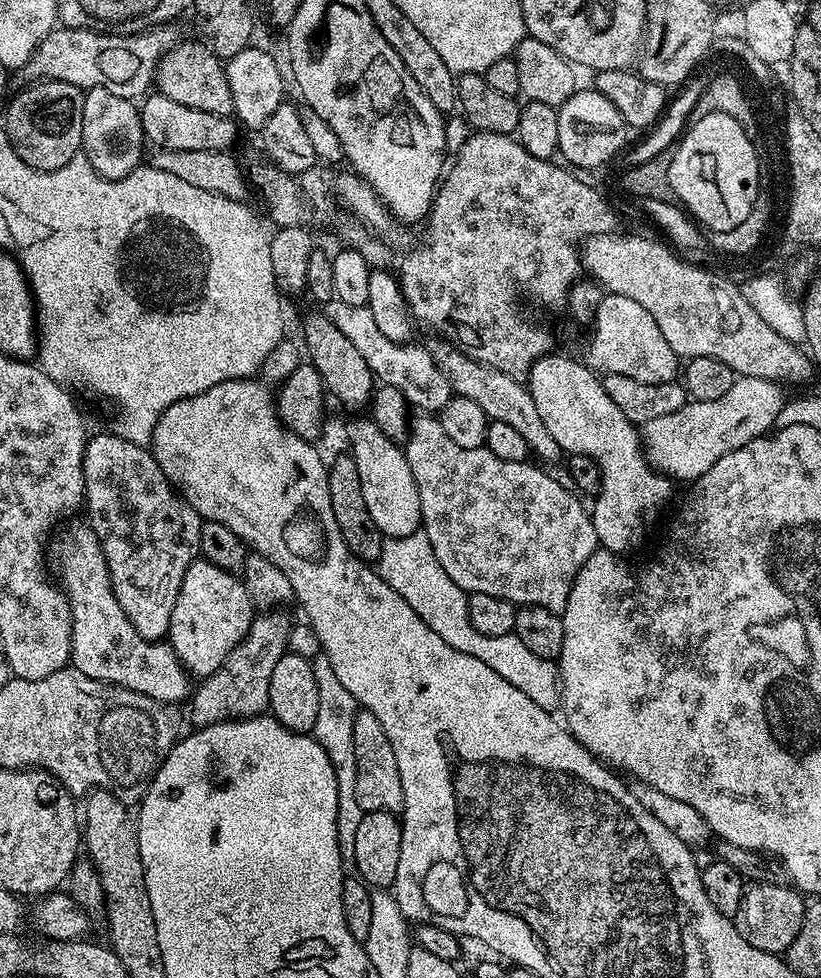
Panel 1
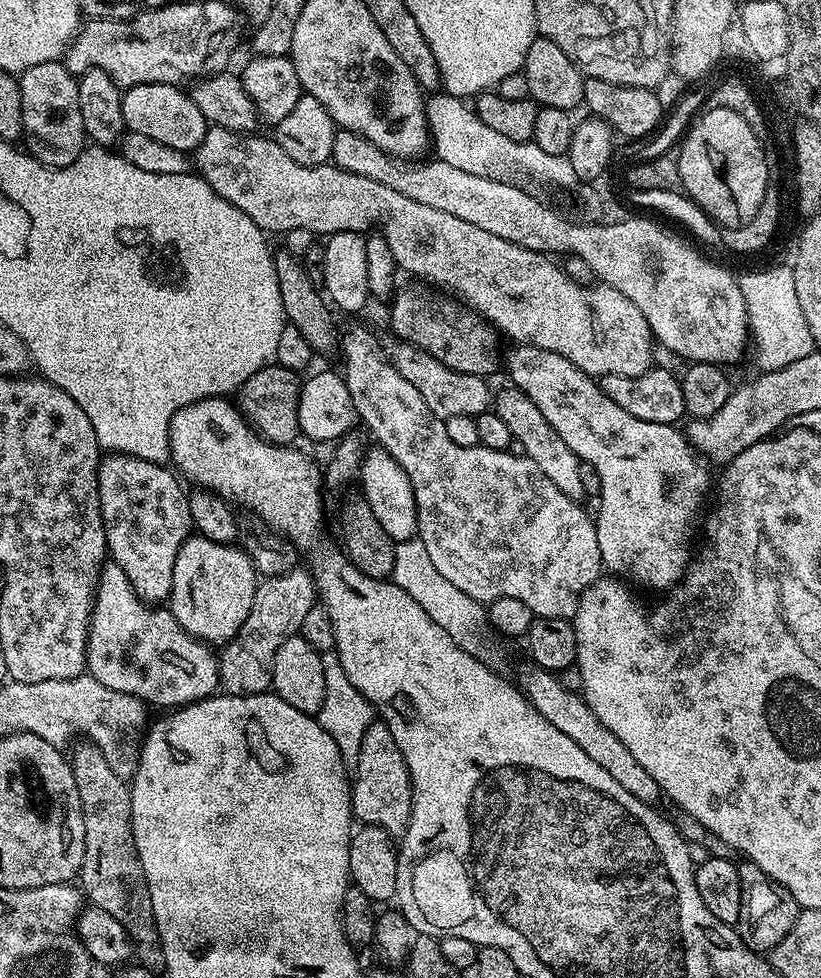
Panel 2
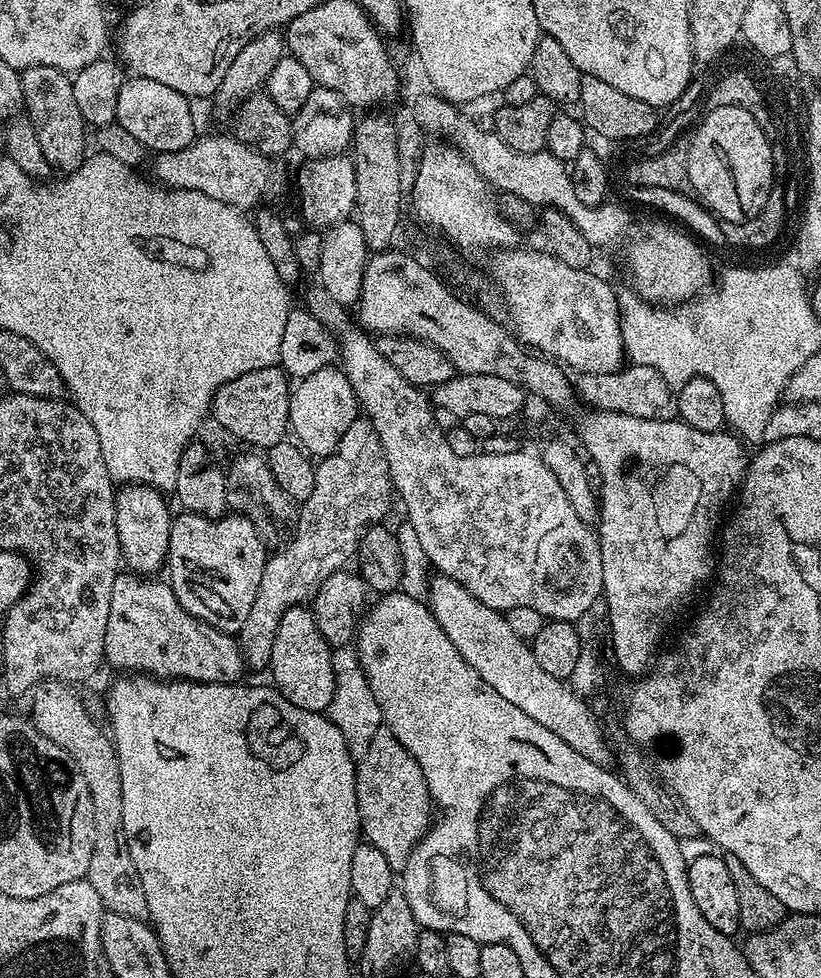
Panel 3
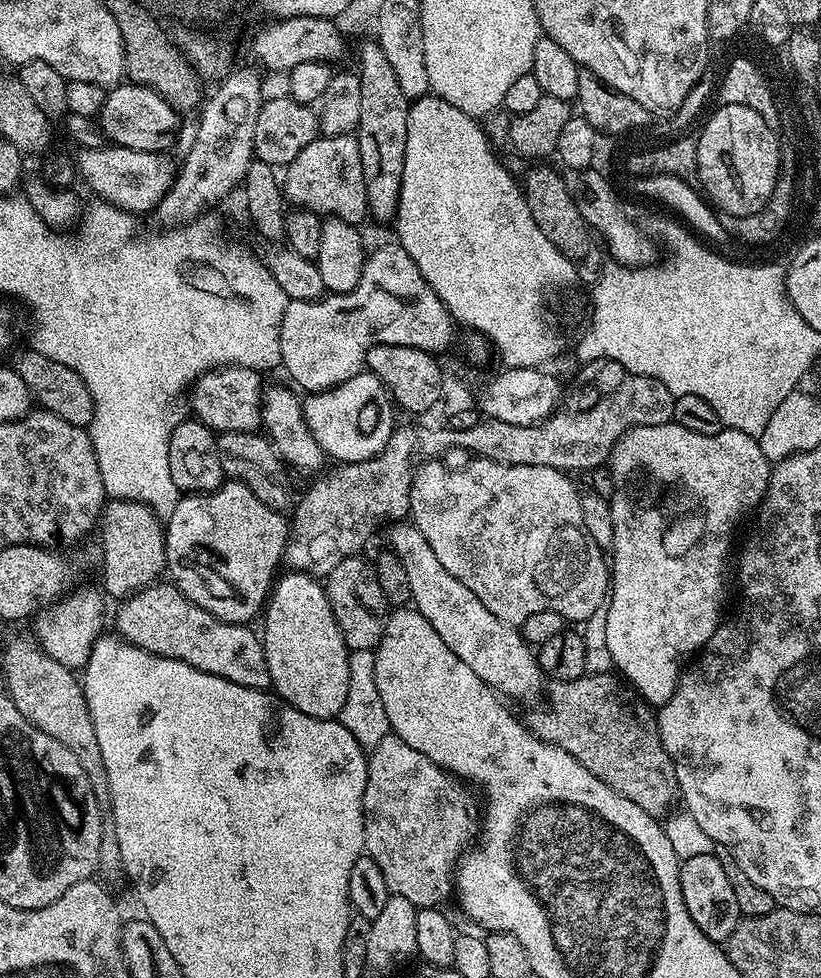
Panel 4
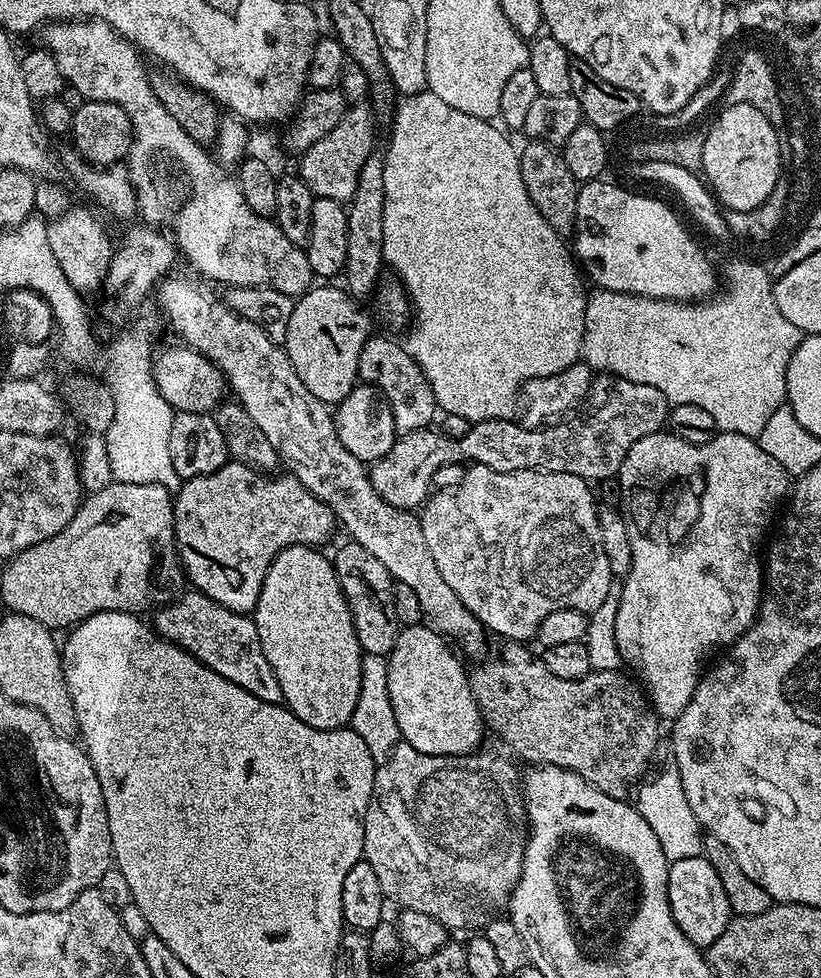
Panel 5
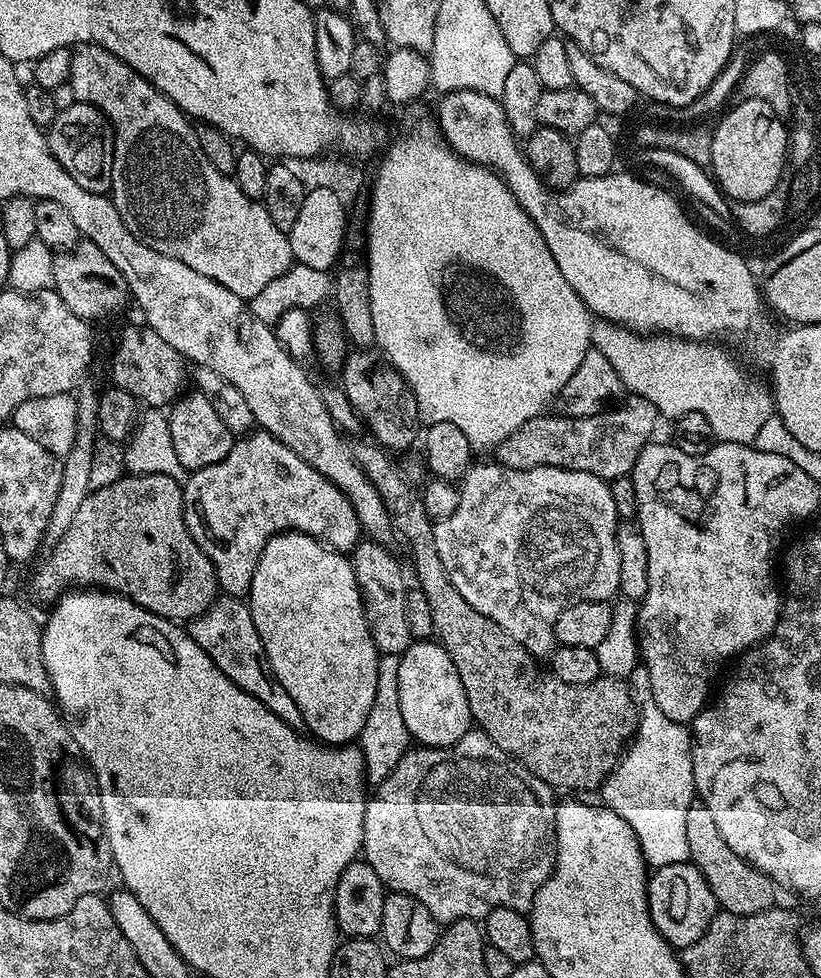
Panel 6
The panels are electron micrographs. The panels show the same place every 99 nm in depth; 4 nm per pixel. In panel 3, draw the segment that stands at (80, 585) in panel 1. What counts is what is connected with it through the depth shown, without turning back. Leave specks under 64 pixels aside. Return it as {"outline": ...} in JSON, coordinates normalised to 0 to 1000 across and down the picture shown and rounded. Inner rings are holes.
{"outline":[[[147,587],[141,591],[134,616],[134,636],[129,636],[127,674],[147,683],[151,689],[179,689],[196,695],[235,695],[242,699],[286,699],[298,694],[300,680],[286,649],[267,646],[261,640],[236,632],[217,616],[210,598],[195,591],[177,591],[171,587]]]}

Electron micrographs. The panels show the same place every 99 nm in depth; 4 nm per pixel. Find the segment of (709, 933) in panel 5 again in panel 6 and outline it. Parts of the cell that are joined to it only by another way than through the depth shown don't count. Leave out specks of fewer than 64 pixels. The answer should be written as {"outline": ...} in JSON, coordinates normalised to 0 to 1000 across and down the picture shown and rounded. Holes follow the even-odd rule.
{"outline":[[[821,881],[821,885],[806,885],[790,895],[789,930],[809,962],[820,970],[832,971],[855,959],[873,935],[875,925],[870,914],[865,914],[865,906],[860,906],[860,898],[842,881]]]}

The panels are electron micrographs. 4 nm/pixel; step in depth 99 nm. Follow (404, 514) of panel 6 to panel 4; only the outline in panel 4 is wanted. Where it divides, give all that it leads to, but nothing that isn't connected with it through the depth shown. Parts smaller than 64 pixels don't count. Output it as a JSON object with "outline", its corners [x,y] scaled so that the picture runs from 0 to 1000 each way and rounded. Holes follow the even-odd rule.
{"outline":[[[744,686],[717,687],[698,695],[669,698],[665,712],[666,708],[667,721],[641,732],[644,746],[657,757],[678,761],[704,775],[724,796],[738,800],[758,816],[767,816],[772,824],[782,824],[787,832],[809,836],[825,825],[828,801],[823,784],[806,763],[795,725],[769,699]]]}

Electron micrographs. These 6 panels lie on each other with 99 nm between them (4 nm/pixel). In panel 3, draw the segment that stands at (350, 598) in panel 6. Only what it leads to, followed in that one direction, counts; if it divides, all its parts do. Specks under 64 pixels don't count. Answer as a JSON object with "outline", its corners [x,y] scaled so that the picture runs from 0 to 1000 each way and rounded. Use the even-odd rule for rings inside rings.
{"outline":[[[362,620],[343,628],[343,636],[339,640],[339,648],[334,652],[331,666],[330,698],[337,708],[358,718],[368,726],[398,729],[402,714],[407,714],[407,677],[404,676],[404,660],[392,650],[385,633],[374,621]]]}

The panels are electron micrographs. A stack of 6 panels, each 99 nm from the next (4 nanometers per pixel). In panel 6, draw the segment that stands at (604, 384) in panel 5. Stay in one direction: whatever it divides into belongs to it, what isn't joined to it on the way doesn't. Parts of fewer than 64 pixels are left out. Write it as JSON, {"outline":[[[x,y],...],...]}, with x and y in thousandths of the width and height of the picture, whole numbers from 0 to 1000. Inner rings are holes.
{"outline":[[[765,407],[756,417],[750,416],[708,429],[681,423],[653,425],[602,459],[603,469],[626,481],[675,476],[724,485],[742,493],[764,487],[786,454],[795,449],[801,422],[792,411],[778,407]]]}

